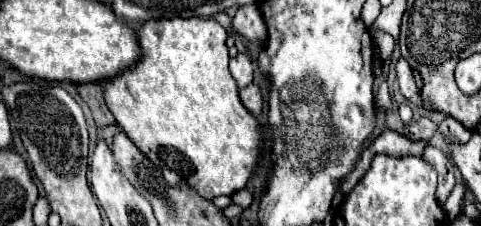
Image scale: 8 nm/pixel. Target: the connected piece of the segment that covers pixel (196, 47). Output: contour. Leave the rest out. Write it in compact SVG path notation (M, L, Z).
M150 19L138 31L144 61L140 59L138 65L124 71L114 81L108 81L104 87L106 105L114 113L116 123L138 145L138 149L160 171L164 171L166 181L172 185L186 181L190 187L196 187L196 191L204 199L232 195L244 189L248 179L254 175L264 141L260 123L242 105L234 77L228 71L226 39L228 31L222 29L214 19Z

